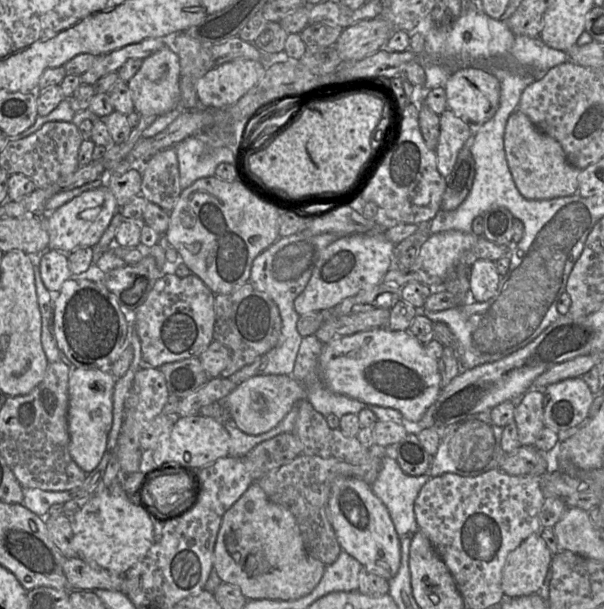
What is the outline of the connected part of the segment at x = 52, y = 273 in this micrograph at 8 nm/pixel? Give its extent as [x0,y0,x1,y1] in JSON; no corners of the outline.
[39,249,71,292]

